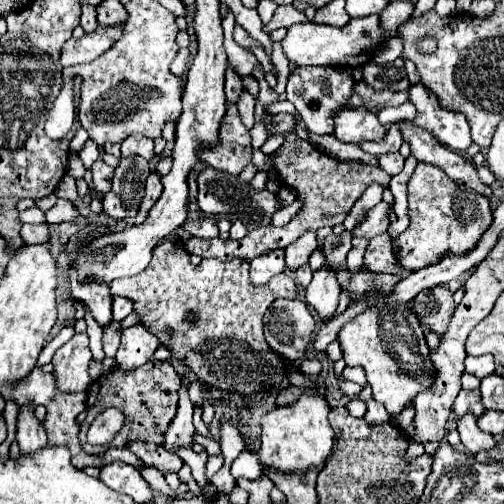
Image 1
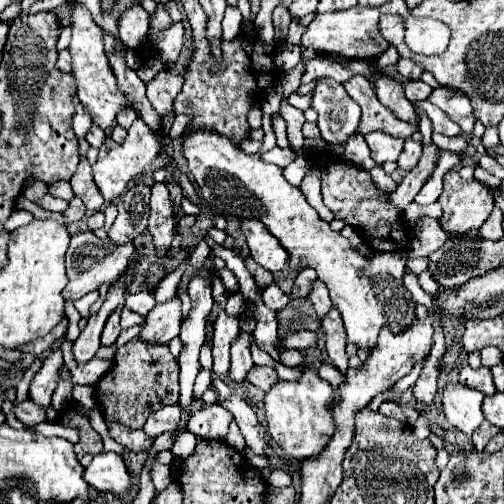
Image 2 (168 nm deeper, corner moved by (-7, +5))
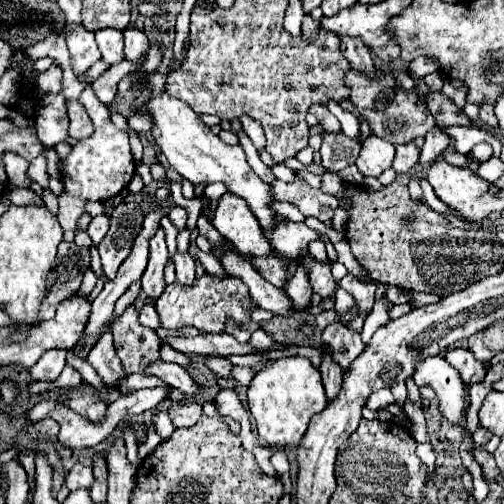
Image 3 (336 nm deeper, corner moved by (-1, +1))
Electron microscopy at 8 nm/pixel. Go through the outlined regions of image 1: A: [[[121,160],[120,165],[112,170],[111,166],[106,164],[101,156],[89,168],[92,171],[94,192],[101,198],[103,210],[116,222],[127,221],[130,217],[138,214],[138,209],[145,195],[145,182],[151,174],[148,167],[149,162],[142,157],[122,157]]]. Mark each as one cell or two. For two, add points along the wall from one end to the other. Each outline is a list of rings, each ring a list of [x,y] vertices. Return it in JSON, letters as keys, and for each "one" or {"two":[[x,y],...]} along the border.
{"A":{"two":[[114,170],[111,187],[100,197]]}}

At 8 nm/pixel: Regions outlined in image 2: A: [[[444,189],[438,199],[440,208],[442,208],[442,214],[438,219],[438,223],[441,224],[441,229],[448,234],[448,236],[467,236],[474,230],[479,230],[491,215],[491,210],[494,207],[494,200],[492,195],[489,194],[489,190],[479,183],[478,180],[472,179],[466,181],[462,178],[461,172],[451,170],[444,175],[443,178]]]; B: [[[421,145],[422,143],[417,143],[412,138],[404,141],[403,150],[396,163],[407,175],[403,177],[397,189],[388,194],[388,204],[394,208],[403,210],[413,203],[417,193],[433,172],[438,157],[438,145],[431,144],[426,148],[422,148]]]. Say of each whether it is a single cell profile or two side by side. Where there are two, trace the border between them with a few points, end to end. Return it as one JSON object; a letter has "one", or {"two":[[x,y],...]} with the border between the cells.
{"A":"one","B":{"two":[[422,148],[416,164],[407,172]]}}

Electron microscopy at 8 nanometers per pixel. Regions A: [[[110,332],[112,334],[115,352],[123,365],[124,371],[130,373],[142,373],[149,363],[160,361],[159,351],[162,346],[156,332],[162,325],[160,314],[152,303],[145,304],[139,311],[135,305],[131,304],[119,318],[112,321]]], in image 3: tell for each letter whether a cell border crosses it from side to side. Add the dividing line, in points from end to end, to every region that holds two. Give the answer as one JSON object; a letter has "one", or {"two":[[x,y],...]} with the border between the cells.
{"A":{"two":[[140,311],[138,320],[144,326],[155,330]]}}

